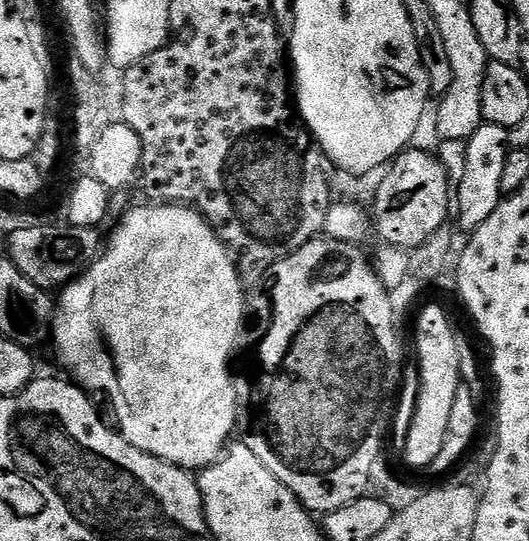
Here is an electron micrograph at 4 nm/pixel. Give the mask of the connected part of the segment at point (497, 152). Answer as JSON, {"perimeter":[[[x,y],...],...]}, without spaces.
{"perimeter":[[[481,123],[479,130],[464,145],[465,165],[461,168],[461,181],[455,184],[455,220],[461,223],[465,234],[471,234],[500,206],[503,193],[503,166],[511,151],[508,140],[509,129],[498,124]]]}

